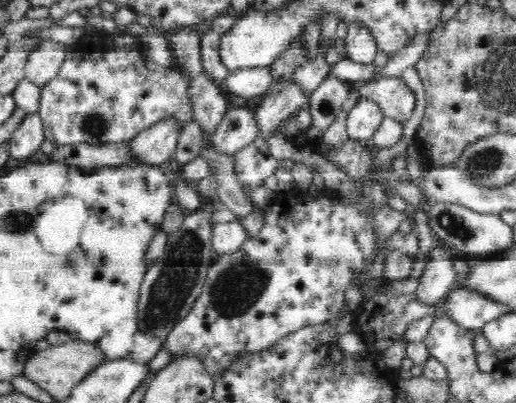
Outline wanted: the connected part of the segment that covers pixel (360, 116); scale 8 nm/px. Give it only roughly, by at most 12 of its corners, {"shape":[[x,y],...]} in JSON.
{"shape":[[358,99],[347,114],[349,140],[371,140],[384,114],[375,101]]}

